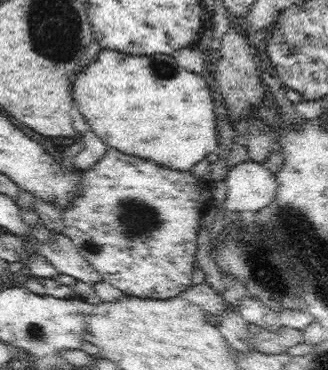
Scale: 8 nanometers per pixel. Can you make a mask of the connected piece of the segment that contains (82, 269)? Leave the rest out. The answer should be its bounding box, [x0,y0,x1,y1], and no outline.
[33,231,103,287]

